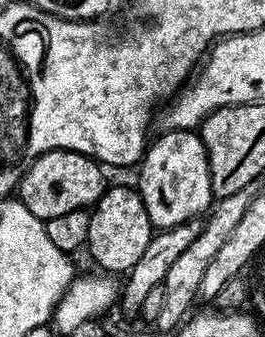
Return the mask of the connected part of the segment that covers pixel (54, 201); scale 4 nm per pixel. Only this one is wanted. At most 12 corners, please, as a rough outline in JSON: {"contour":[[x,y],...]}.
{"contour":[[75,151],[30,162],[17,198],[40,220],[93,208],[103,164]]}

